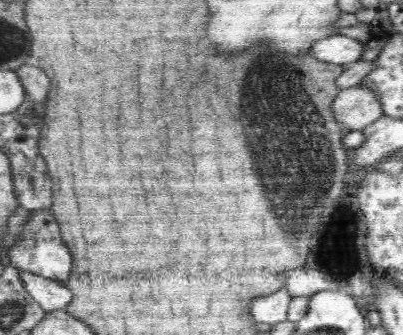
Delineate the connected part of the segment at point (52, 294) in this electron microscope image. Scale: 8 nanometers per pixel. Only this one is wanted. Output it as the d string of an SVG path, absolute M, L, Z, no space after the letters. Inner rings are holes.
M19 270L27 293L46 312L66 309L73 300L73 294L68 286L53 279L47 279L29 272Z

